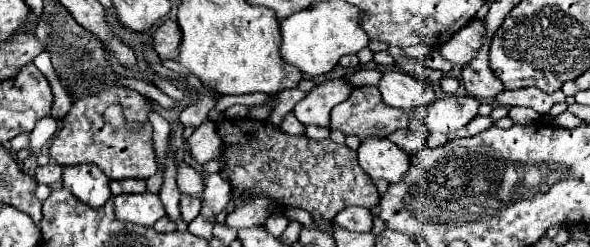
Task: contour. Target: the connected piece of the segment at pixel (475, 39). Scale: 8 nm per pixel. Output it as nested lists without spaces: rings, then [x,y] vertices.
[[[472,21],[458,33],[454,33],[442,47],[442,57],[448,59],[452,65],[466,65],[478,51],[480,39],[484,31],[484,21]]]

